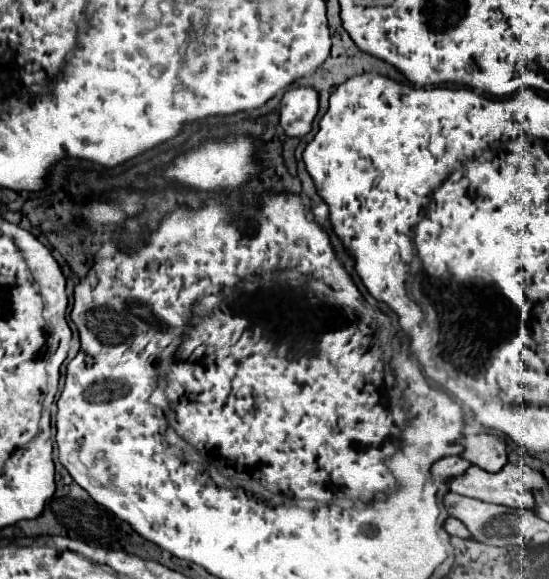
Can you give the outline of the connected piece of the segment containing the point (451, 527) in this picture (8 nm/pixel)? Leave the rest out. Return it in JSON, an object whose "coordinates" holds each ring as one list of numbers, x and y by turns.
{"coordinates":[[447,518,445,520,445,526,443,526,451,536,459,536,459,538,469,538,469,530,465,530,465,526,455,520,455,518]]}

